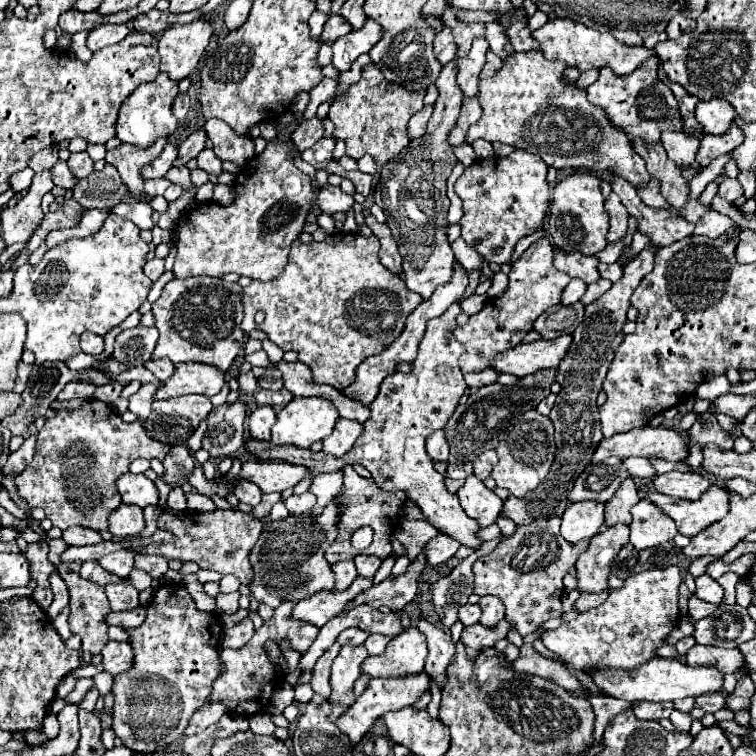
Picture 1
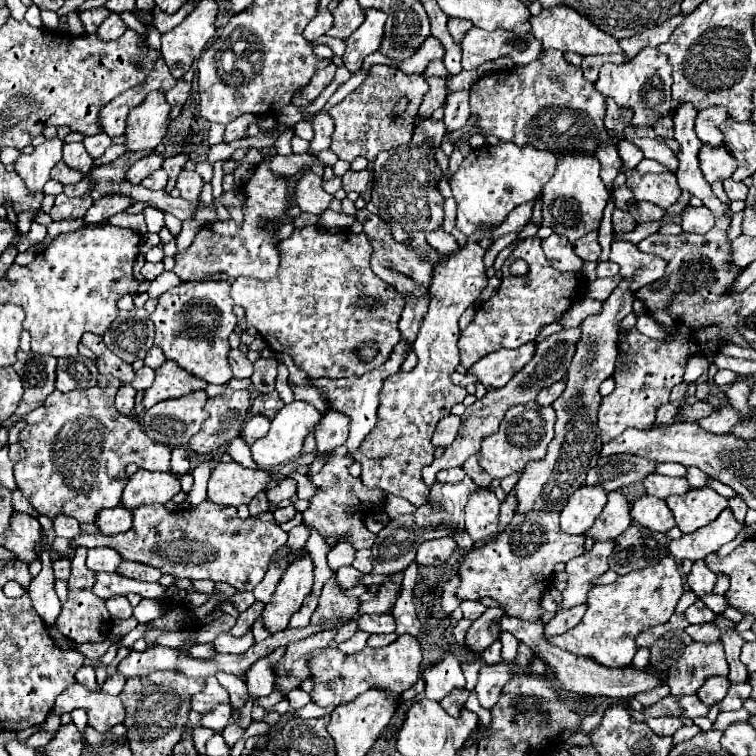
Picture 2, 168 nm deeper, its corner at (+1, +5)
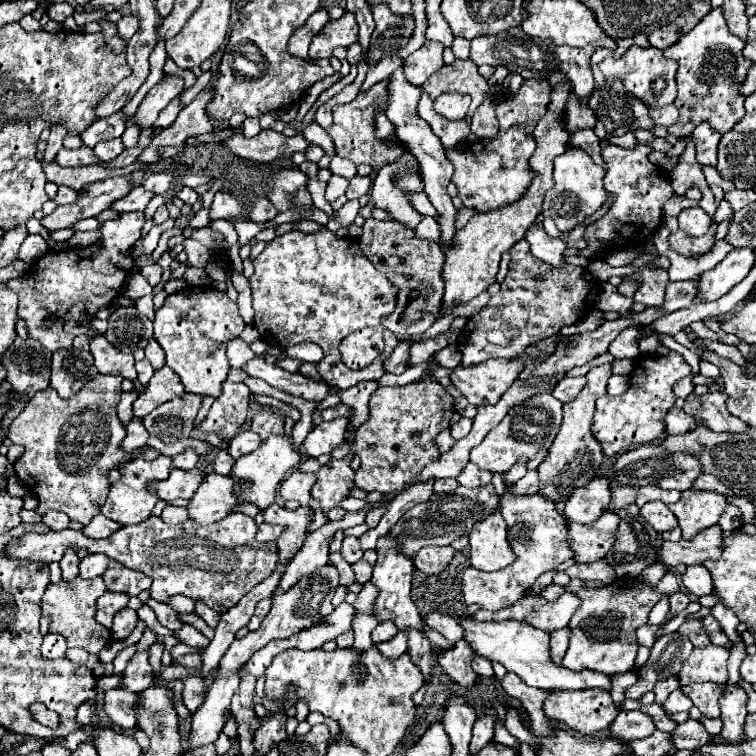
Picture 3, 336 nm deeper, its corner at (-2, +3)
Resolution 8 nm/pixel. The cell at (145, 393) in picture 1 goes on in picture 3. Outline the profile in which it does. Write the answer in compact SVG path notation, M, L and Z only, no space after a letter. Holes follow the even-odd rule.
M144 358L144 360L136 362L136 372L138 372L138 382L142 386L146 386L148 380L152 378L152 374L154 374L154 368L152 368L152 364L148 364L148 358Z

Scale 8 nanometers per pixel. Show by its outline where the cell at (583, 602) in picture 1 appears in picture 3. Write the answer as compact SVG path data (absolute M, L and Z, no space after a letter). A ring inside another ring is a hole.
M562 628L562 630L556 630L550 634L550 656L552 656L554 664L562 662L562 656L568 648L568 636L570 636L568 628Z

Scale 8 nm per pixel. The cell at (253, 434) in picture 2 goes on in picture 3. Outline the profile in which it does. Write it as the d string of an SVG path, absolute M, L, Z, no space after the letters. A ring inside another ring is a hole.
M244 430L244 432L236 434L236 436L230 440L228 454L230 454L234 460L238 460L240 456L254 452L258 446L260 446L260 436L258 436L256 432L252 432L252 430Z

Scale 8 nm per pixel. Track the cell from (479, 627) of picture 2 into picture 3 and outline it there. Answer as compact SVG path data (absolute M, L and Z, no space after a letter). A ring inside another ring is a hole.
M466 640L456 642L456 650L452 648L450 652L444 652L438 658L438 664L442 668L442 672L446 676L450 676L450 680L462 688L470 688L476 680L474 670L470 668L470 662L474 658L474 650L466 644Z

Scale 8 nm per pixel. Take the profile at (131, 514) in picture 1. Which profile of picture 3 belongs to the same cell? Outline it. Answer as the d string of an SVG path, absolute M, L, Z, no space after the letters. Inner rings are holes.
M98 514L92 518L92 522L88 526L84 526L82 534L88 536L88 538L94 538L94 540L100 540L100 538L108 538L112 532L116 532L120 528L118 522L112 522L108 520L106 516Z

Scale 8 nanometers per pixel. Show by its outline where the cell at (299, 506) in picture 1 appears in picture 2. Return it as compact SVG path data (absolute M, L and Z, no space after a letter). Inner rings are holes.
M297 496L291 498L291 504L289 504L287 508L277 508L277 510L273 512L273 516L275 516L275 520L277 520L279 524L291 520L291 518L297 514L297 510L295 510L295 502L297 502Z

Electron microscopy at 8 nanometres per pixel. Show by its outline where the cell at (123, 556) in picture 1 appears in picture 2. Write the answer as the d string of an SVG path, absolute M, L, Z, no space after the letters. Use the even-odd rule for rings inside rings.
M93 548L87 552L87 568L95 572L115 572L121 560L121 554L113 548Z

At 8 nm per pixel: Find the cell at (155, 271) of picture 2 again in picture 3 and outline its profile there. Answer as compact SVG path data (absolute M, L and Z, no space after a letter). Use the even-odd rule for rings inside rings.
M148 264L148 266L140 268L140 274L148 280L150 286L158 286L158 284L160 284L160 278L162 278L162 266L158 266L158 264Z

